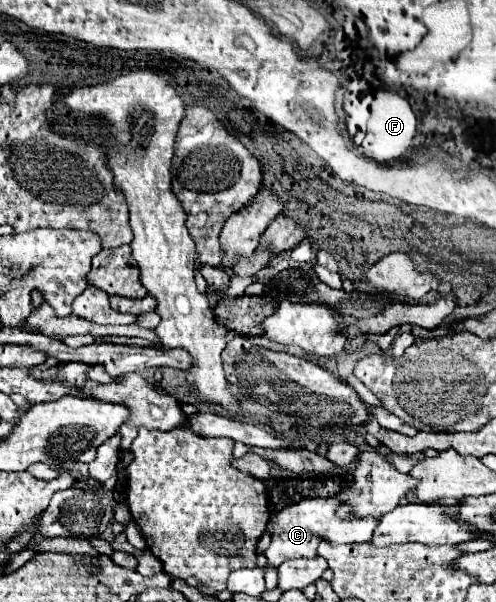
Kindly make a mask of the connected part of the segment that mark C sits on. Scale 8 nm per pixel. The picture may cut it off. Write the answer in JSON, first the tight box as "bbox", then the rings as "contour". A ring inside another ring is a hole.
{"bbox":[264,497,378,569],"contour":[[[314,497],[314,499],[302,499],[280,513],[274,515],[276,529],[272,531],[272,543],[264,551],[268,567],[278,569],[286,559],[298,559],[298,557],[316,557],[316,547],[320,539],[328,539],[330,543],[366,543],[372,537],[374,525],[378,519],[364,517],[364,519],[338,519],[336,507],[340,505],[340,499],[336,497]]]}

